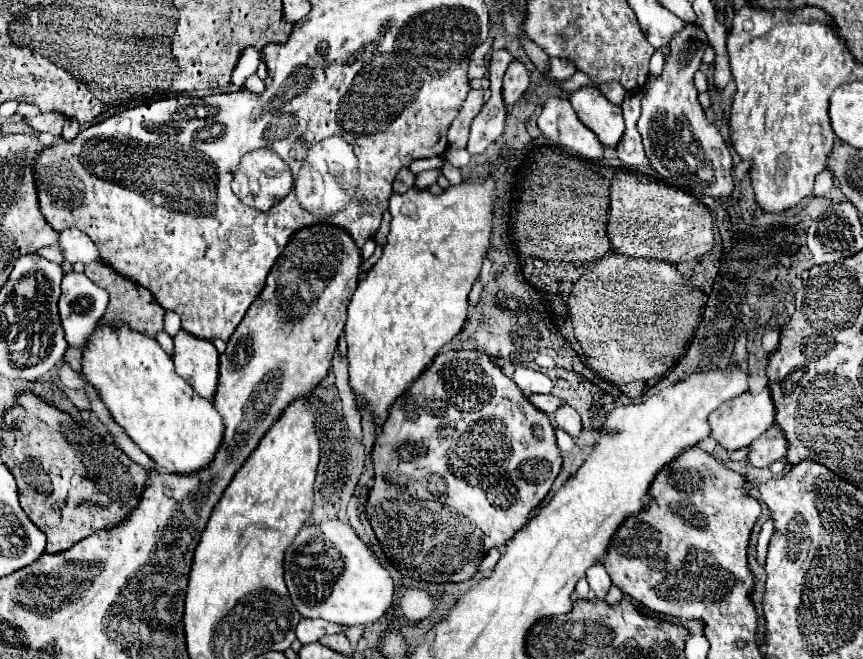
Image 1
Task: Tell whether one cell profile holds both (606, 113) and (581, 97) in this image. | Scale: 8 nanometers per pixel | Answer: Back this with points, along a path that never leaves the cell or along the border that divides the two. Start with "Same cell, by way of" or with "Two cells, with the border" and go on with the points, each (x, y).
Same cell, by way of (593, 110)

